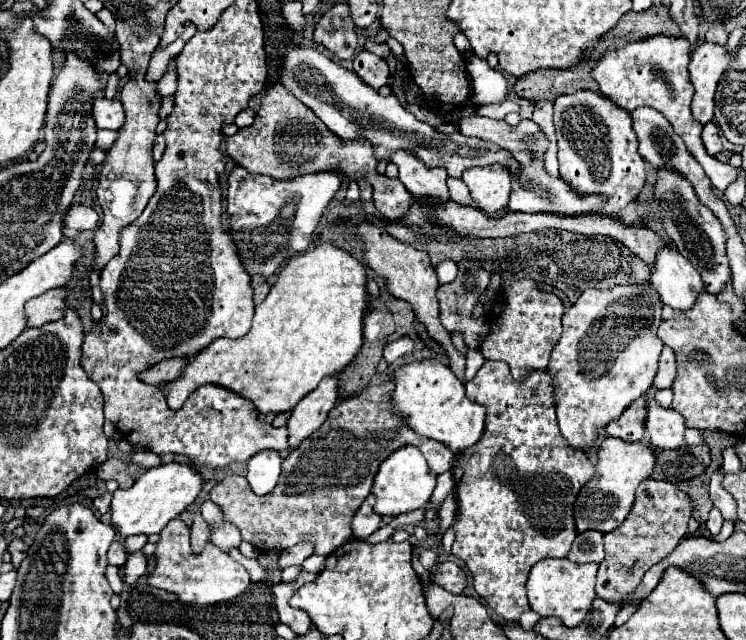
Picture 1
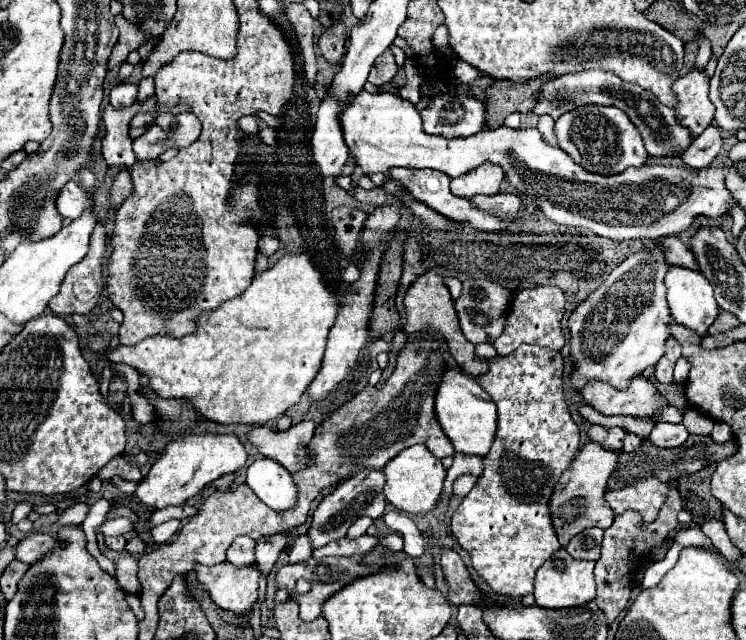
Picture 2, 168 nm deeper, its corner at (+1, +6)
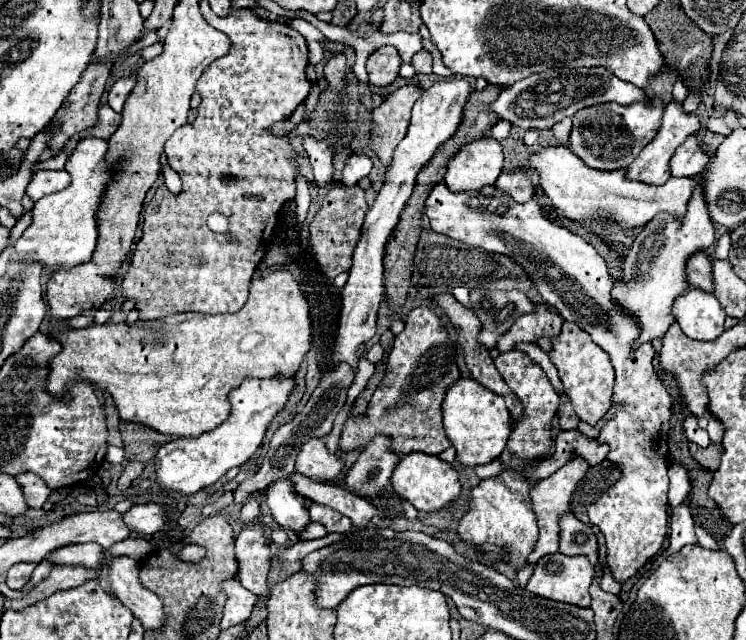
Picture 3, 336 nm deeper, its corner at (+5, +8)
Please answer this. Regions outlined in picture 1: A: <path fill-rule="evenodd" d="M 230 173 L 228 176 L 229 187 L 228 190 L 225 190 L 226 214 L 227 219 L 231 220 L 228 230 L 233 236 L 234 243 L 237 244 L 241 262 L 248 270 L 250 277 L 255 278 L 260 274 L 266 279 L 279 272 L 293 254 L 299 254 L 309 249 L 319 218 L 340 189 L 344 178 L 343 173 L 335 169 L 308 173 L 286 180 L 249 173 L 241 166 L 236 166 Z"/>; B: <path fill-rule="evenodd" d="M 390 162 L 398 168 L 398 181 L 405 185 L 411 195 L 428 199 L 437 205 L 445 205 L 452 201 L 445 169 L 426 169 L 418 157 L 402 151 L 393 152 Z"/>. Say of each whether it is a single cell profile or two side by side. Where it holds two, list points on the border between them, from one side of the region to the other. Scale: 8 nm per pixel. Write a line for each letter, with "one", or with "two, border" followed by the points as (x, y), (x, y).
A: one
B: one

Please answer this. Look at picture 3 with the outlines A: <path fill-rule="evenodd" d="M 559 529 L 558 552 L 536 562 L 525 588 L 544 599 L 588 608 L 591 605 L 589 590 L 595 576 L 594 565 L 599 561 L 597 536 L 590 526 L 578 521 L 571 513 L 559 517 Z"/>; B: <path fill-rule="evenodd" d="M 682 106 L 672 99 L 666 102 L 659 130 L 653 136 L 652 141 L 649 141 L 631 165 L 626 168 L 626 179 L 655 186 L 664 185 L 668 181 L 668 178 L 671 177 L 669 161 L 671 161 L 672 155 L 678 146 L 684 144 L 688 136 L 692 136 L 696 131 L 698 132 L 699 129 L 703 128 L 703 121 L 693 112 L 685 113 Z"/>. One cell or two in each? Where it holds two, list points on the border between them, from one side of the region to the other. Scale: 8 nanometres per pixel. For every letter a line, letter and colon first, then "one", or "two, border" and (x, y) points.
A: two, border (558, 552), (566, 555), (582, 554), (593, 566)
B: one

